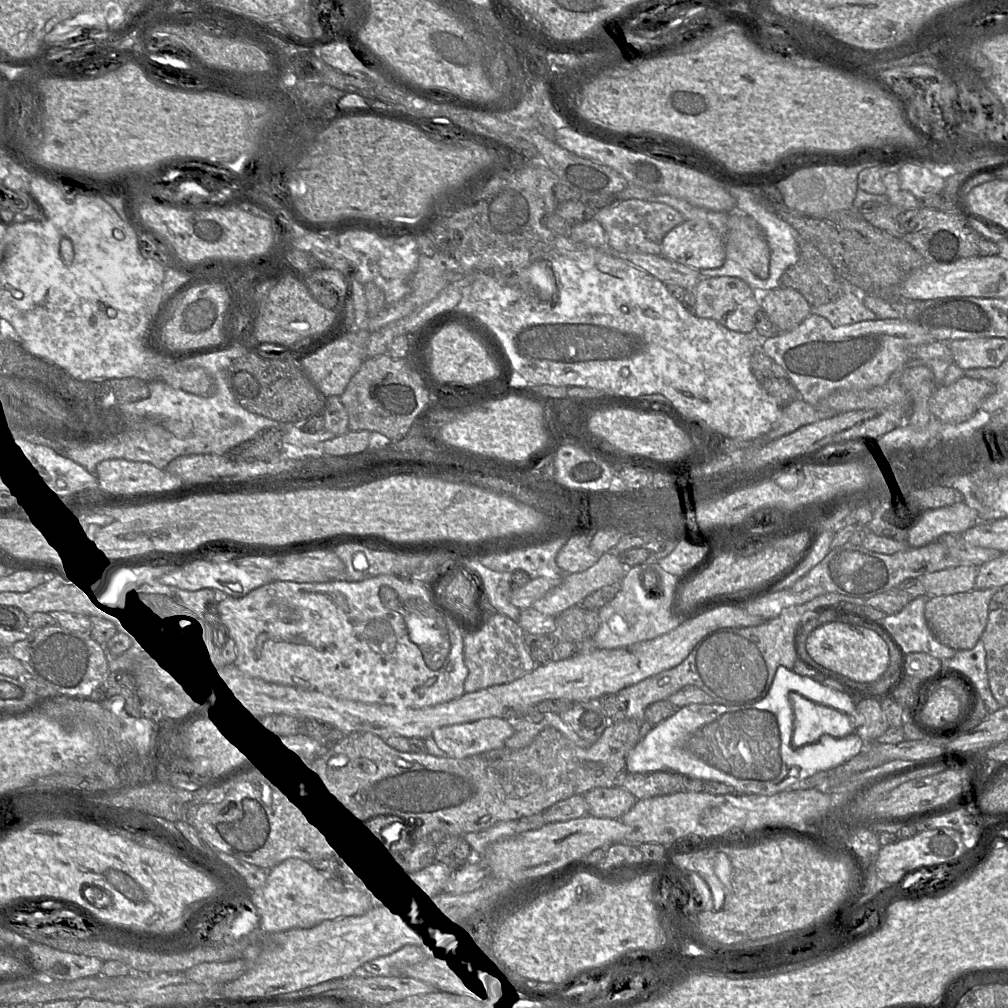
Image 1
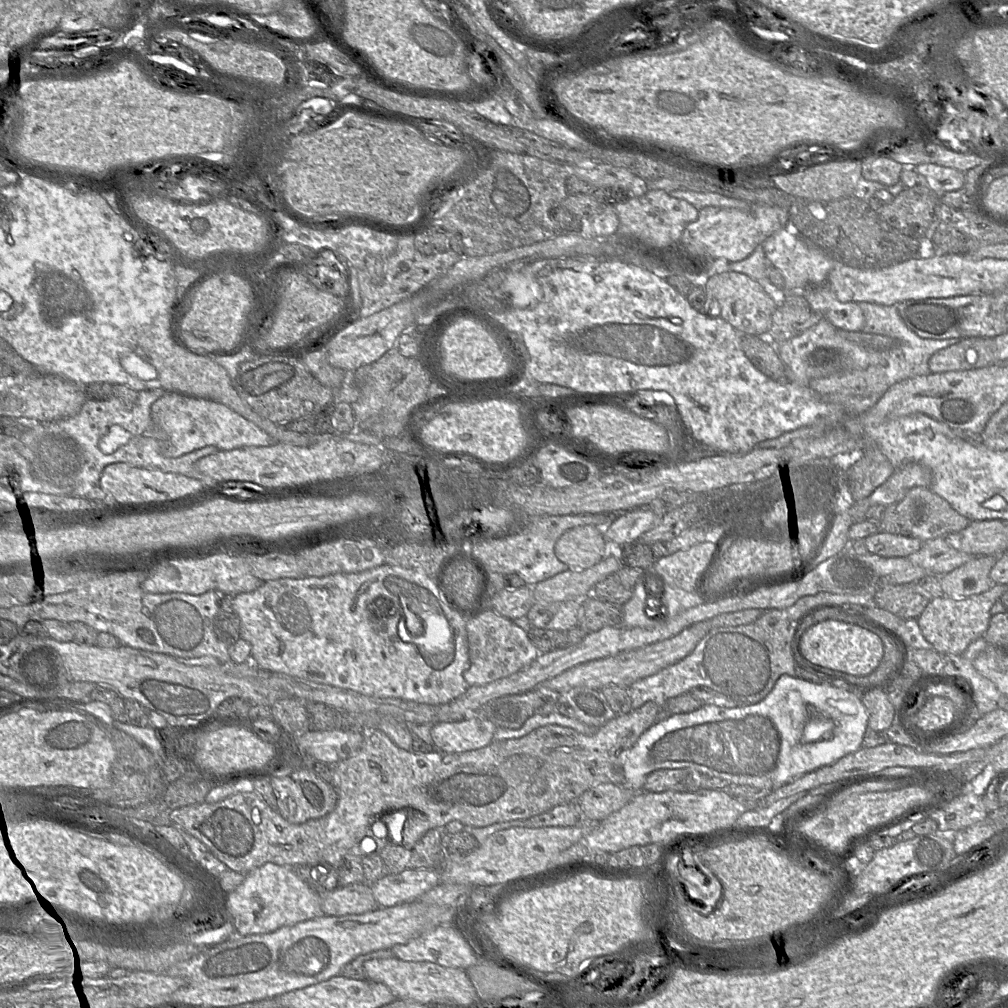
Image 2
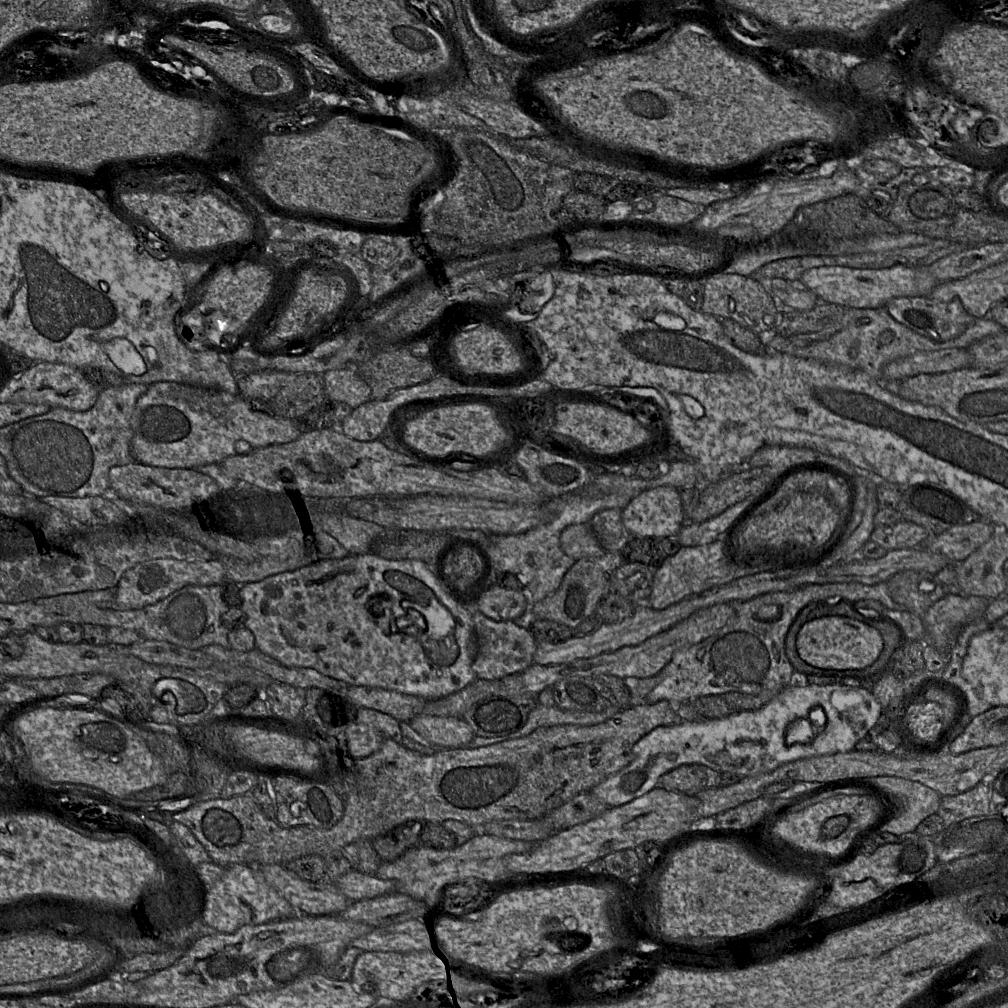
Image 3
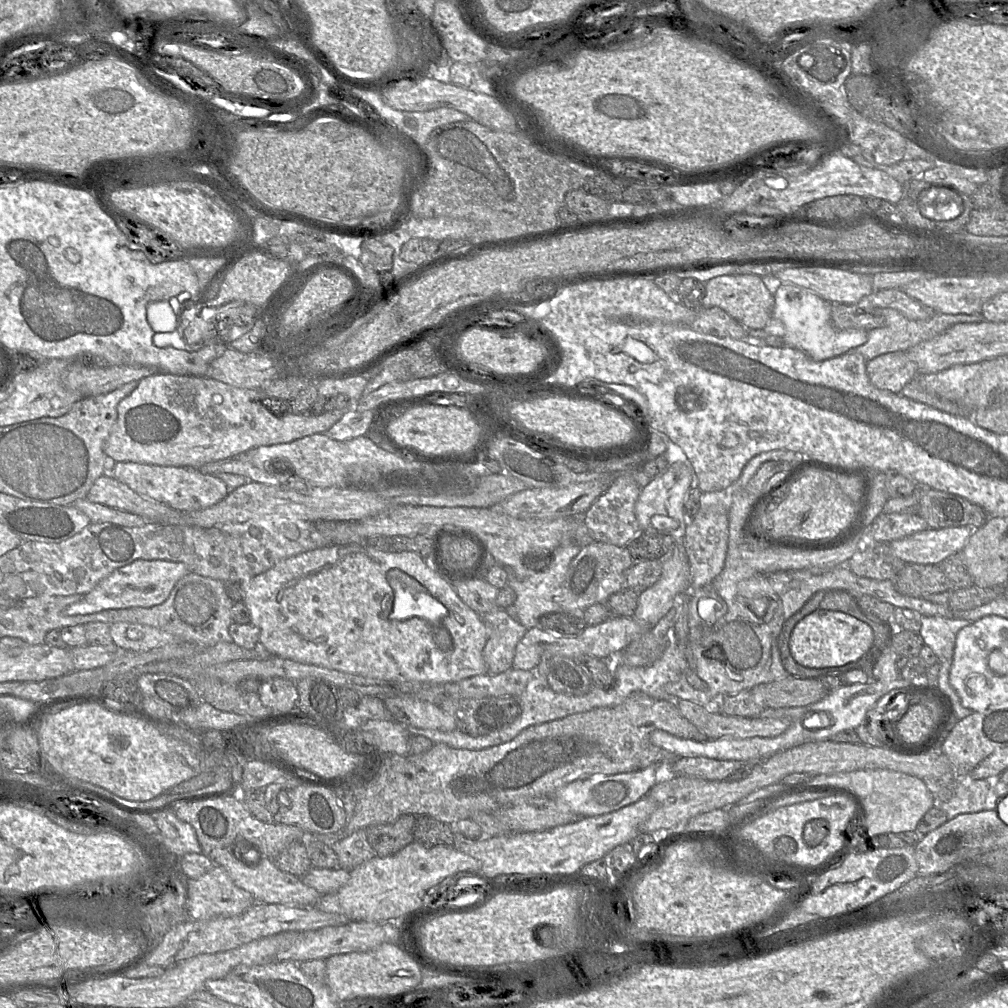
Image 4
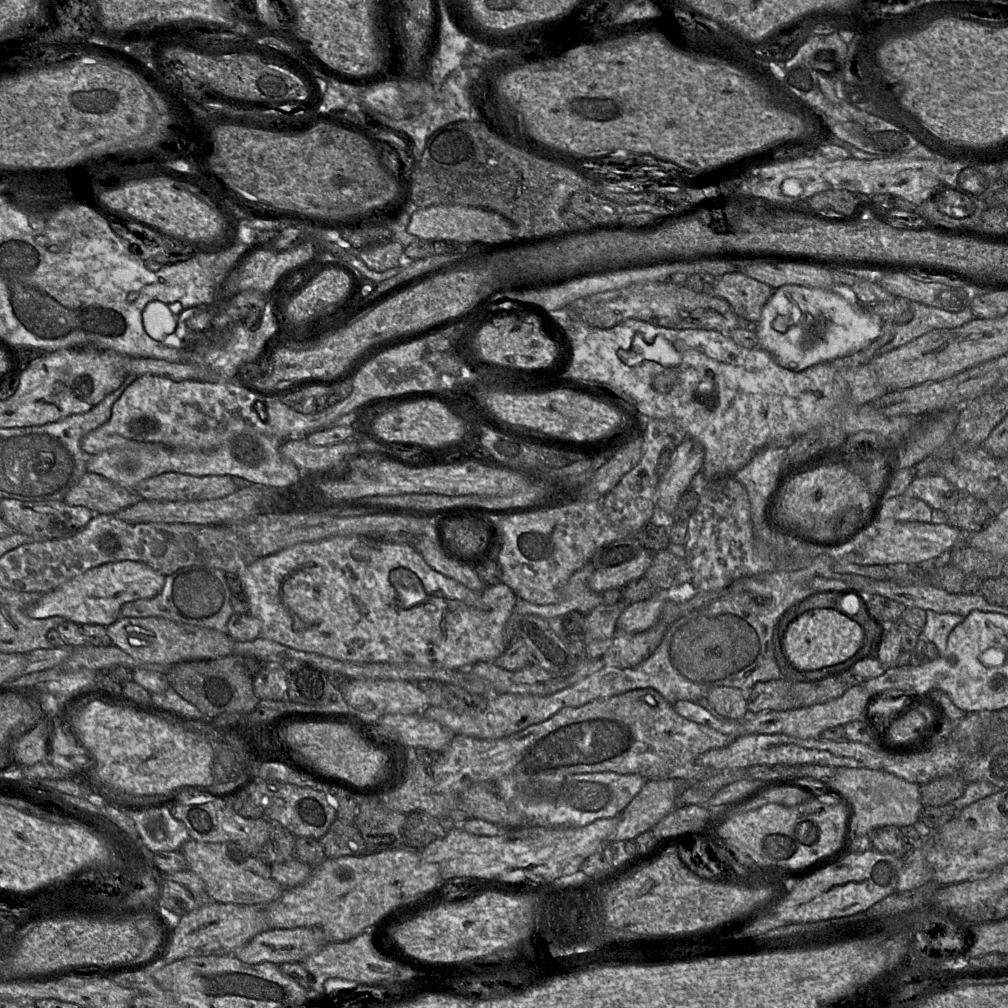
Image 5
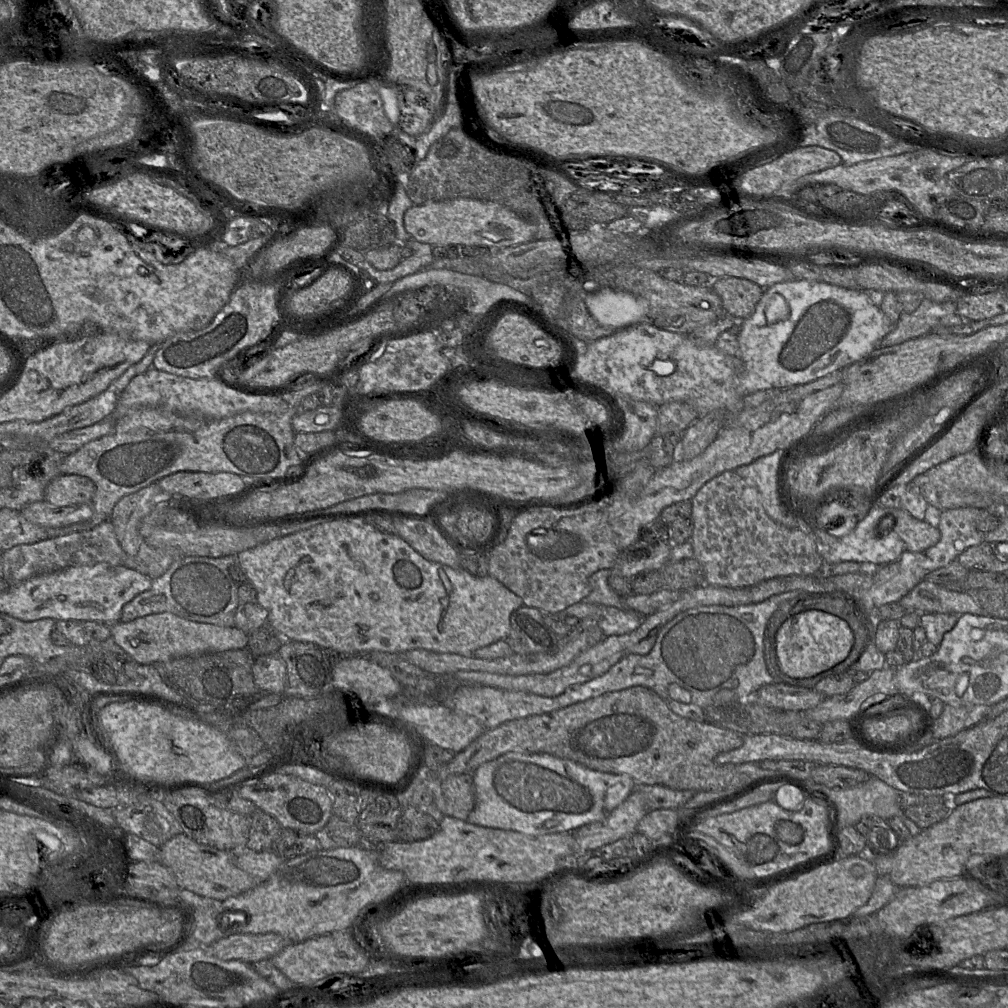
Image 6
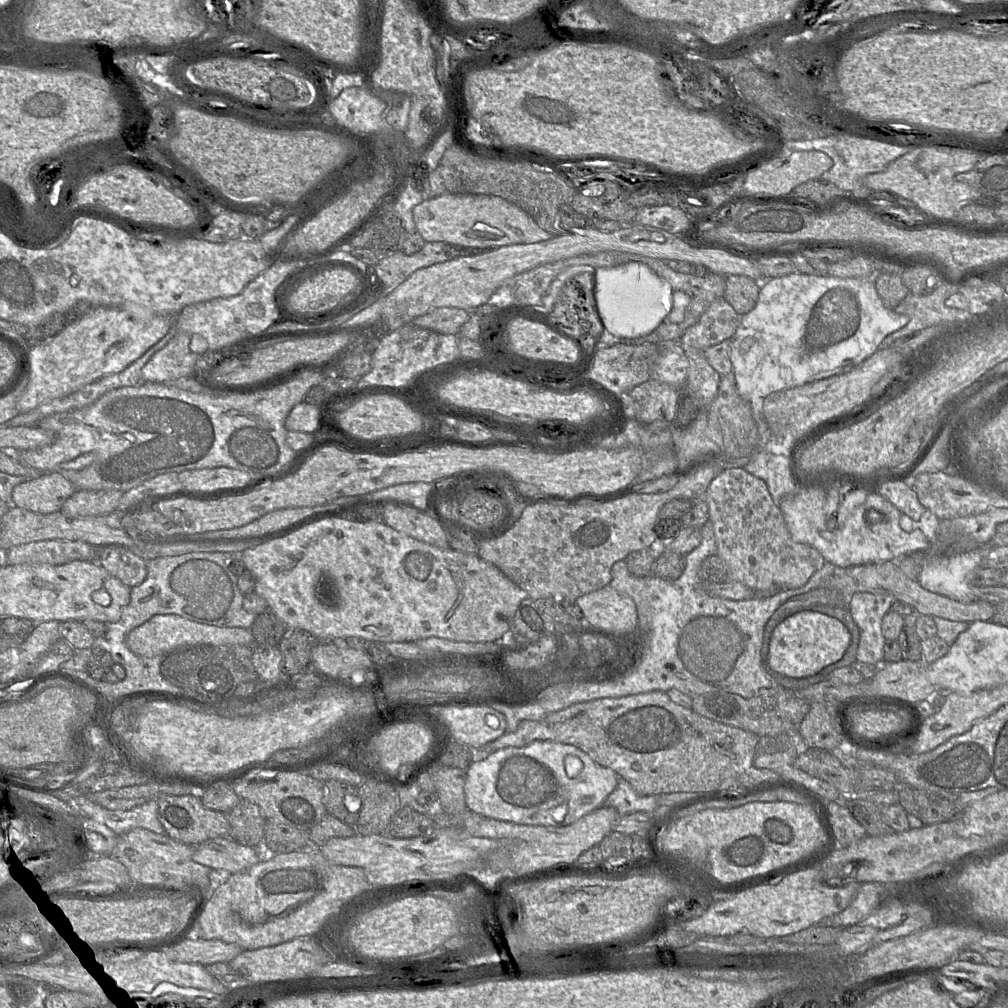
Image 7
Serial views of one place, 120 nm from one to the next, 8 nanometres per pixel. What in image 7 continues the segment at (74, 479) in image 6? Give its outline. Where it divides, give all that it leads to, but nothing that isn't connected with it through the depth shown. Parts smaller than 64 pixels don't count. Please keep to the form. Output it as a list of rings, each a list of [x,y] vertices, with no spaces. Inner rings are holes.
[[[44,472],[38,477],[15,486],[12,492],[11,505],[34,513],[49,514],[61,510],[65,501],[76,491],[73,483],[59,472]]]

